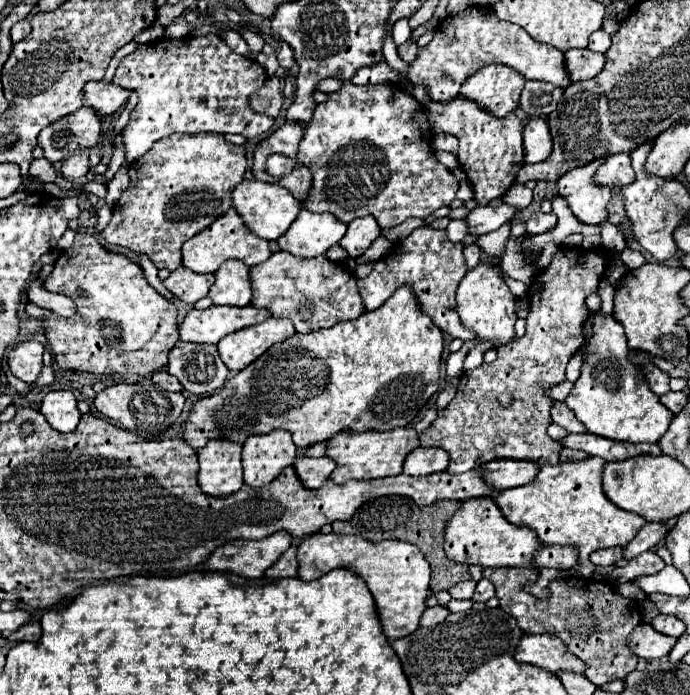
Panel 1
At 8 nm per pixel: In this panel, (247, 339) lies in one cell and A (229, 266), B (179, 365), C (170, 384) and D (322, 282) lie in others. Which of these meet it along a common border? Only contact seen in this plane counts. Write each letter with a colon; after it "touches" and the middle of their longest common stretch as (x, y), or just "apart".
A: apart
B: touches (222, 359)
C: apart
D: touches (286, 318)

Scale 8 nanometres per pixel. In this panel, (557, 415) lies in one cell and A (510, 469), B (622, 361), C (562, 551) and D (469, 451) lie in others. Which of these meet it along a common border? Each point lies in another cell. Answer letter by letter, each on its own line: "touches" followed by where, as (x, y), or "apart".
A: apart
B: touches (575, 415)
C: apart
D: touches (549, 411)

